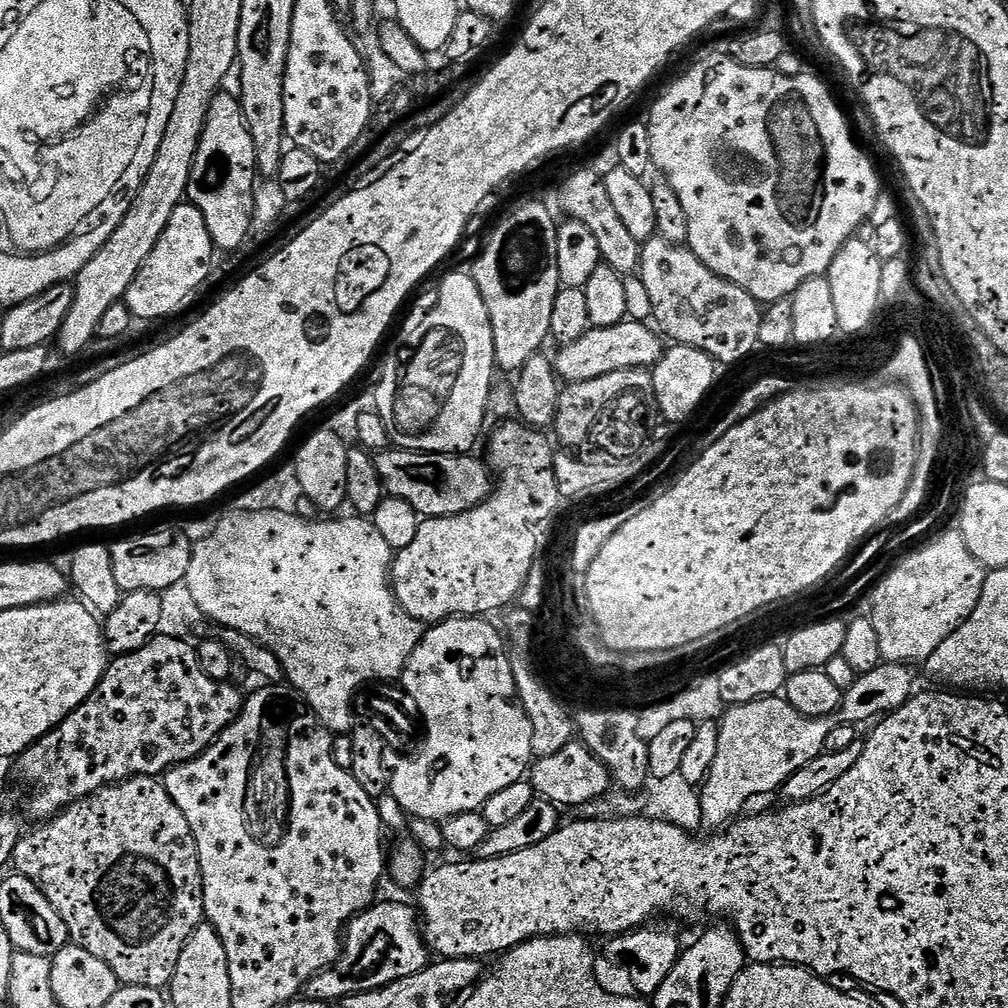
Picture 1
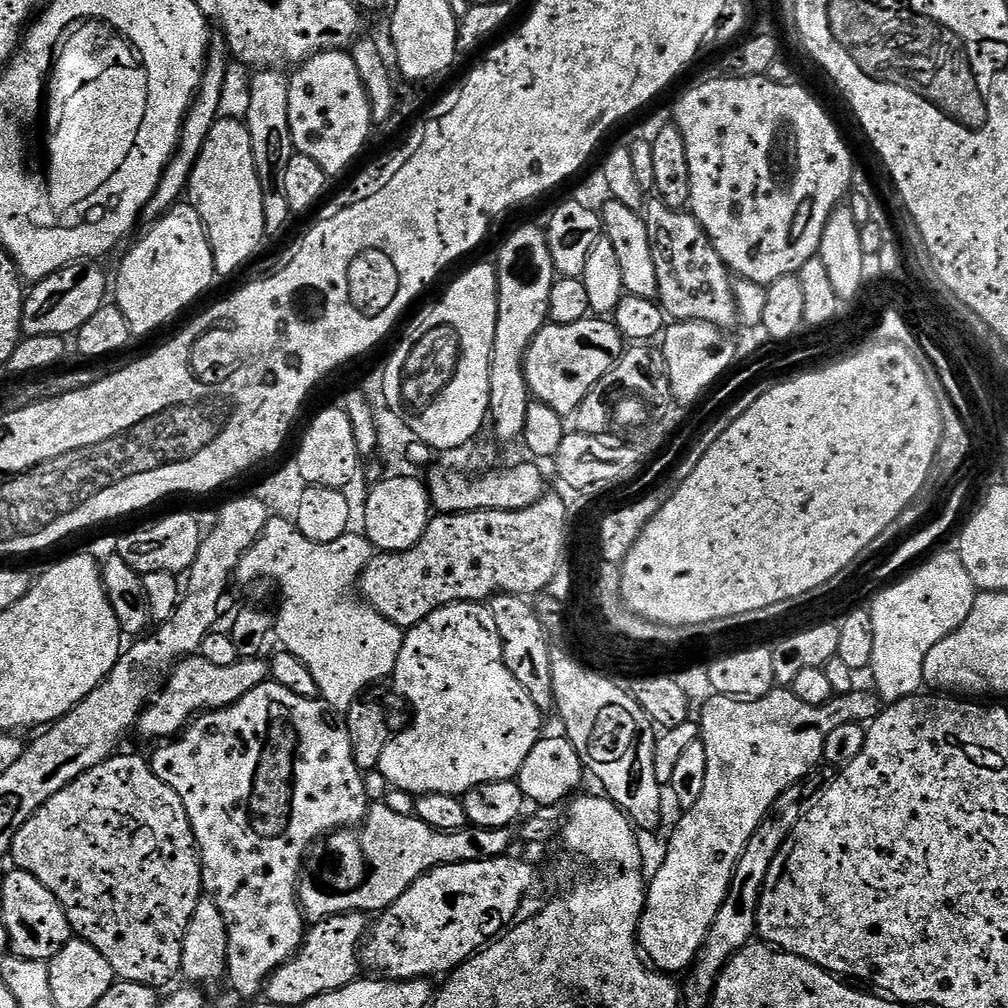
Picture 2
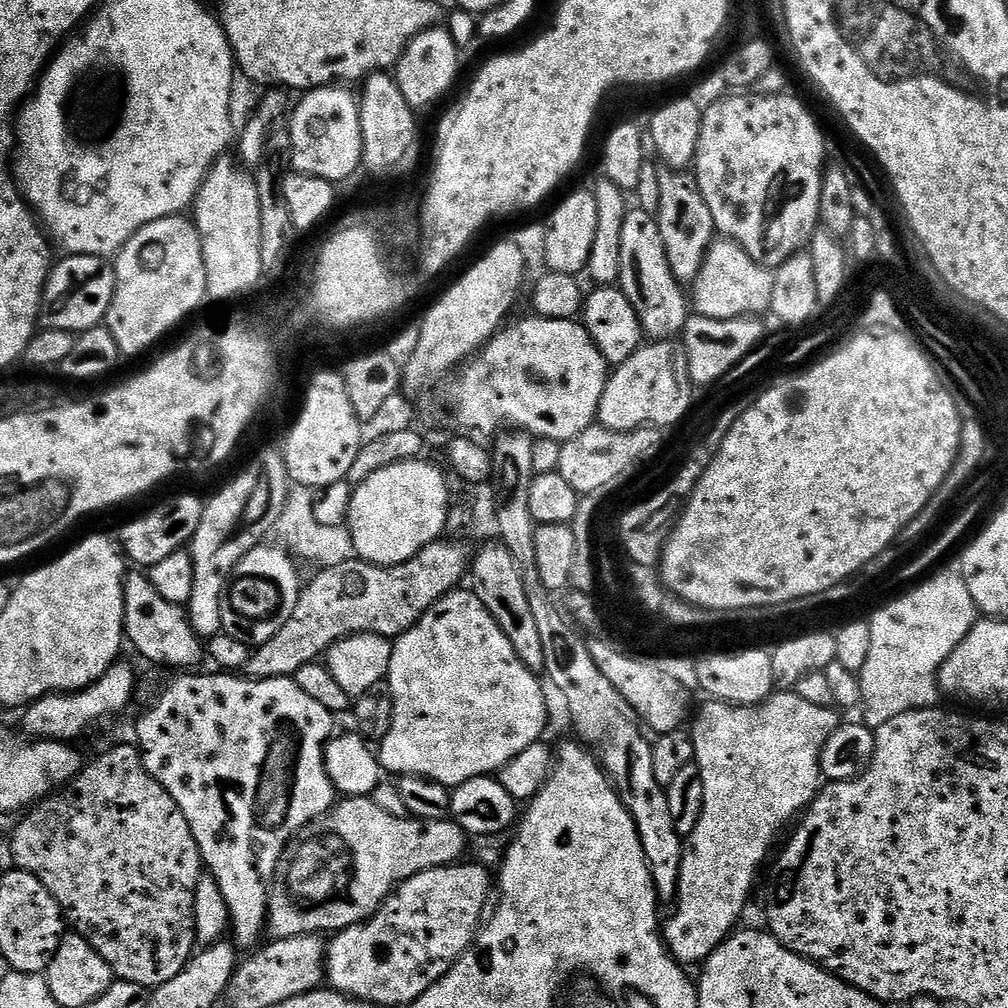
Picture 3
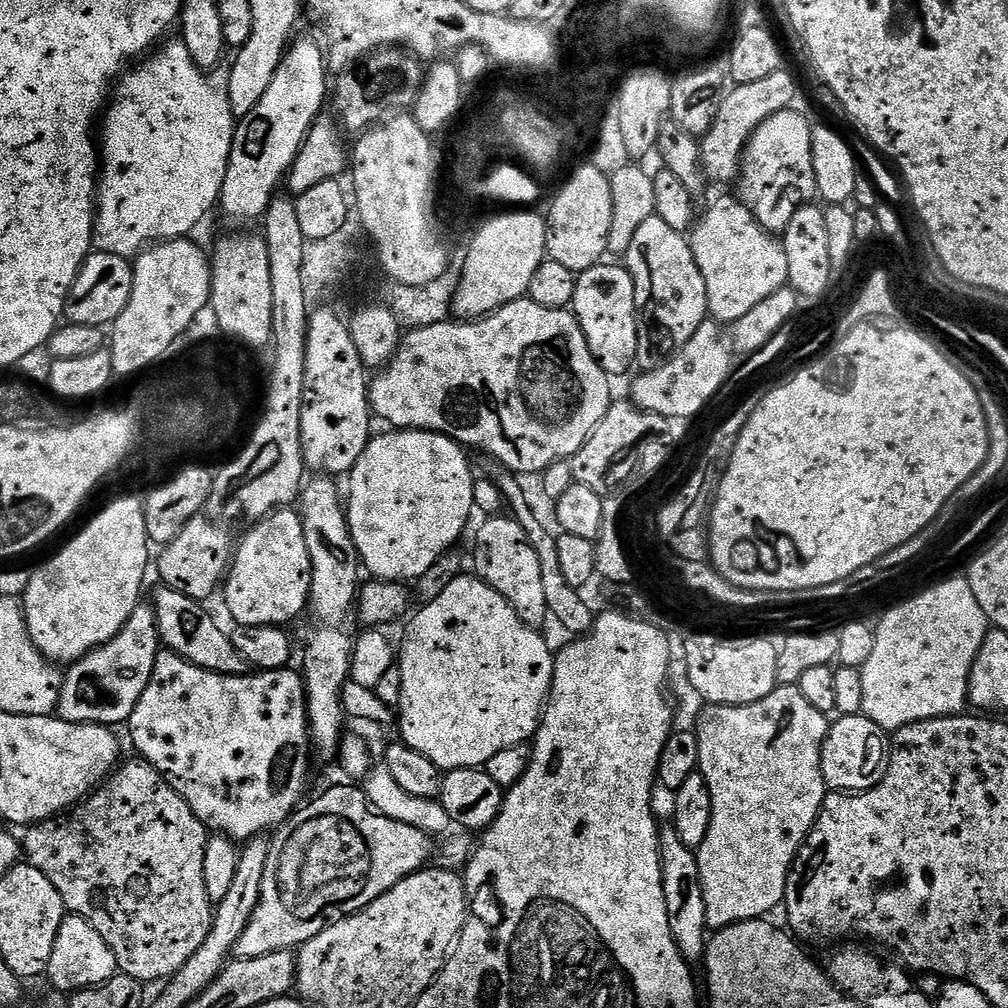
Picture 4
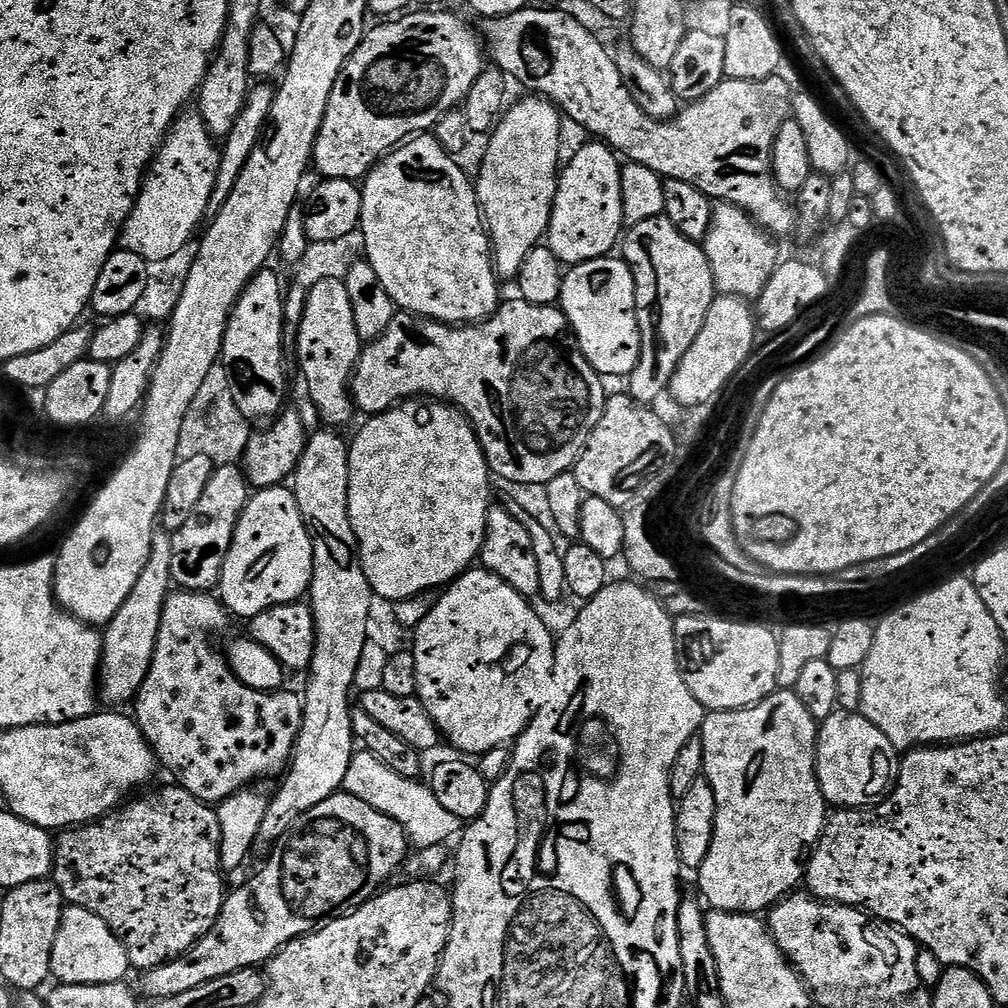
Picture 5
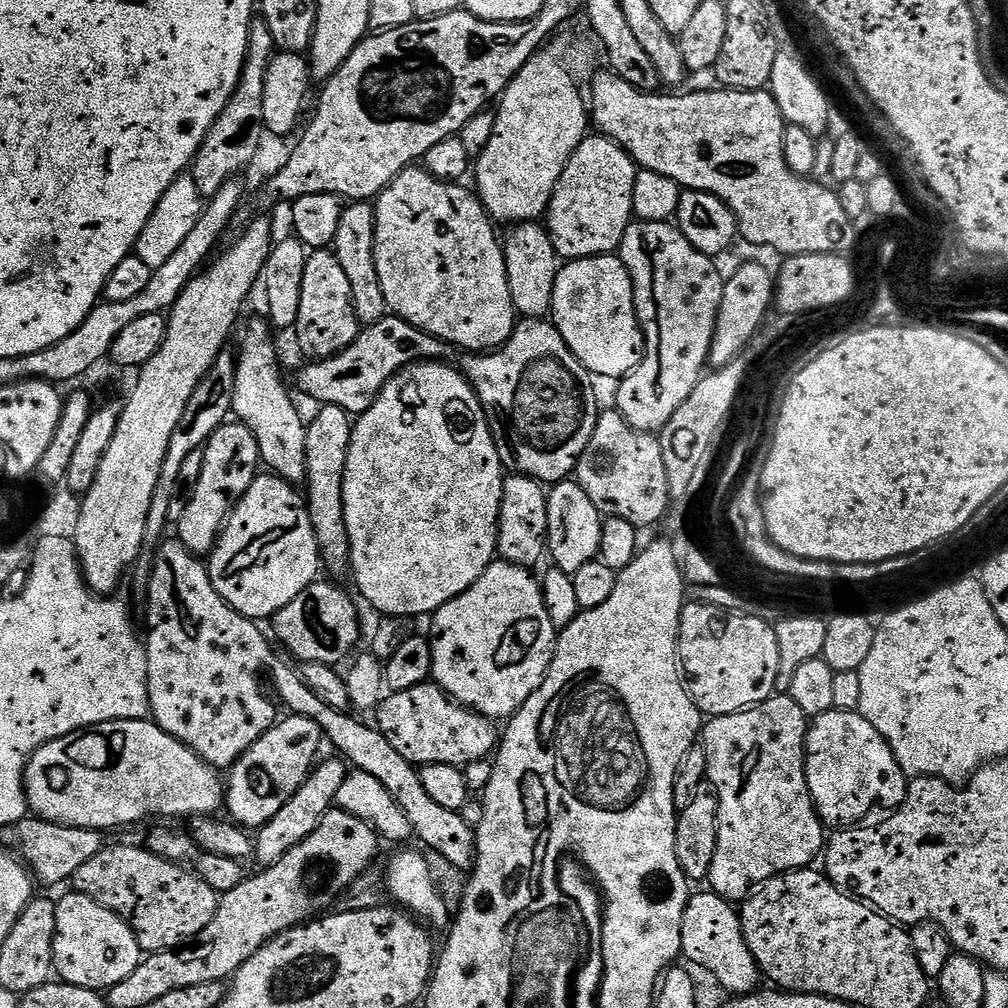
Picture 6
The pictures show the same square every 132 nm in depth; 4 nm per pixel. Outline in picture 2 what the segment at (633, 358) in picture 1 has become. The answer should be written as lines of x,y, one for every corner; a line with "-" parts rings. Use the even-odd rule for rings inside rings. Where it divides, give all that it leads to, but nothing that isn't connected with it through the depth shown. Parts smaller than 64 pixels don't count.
589,318
569,324
547,323
534,338
524,359
529,393
539,403
550,406
559,416
568,418
594,390
594,386
626,351
626,341
608,318

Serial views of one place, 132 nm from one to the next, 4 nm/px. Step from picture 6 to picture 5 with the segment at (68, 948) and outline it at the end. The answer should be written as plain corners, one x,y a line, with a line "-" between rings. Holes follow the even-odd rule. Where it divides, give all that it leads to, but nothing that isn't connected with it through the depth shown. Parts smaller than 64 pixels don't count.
65,907
58,938
54,938
52,976
62,984
118,984
127,972
130,972
128,955
114,930
98,914
90,914
90,910

